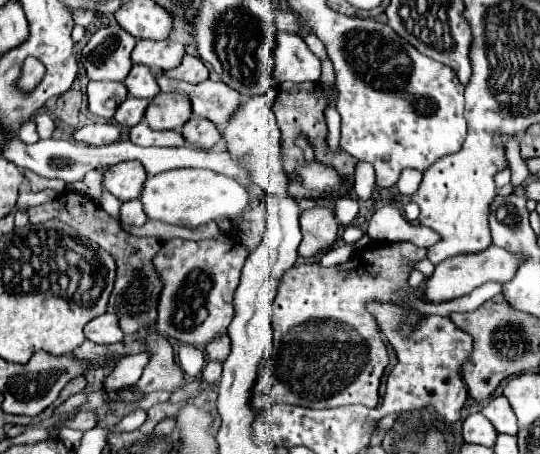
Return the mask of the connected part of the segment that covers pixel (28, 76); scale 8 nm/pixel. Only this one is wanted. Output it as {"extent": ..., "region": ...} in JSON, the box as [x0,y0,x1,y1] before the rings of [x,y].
{"extent":[17,58,45,92],"region":[[[27,58],[27,60],[23,62],[23,68],[21,68],[21,76],[19,76],[17,88],[19,88],[21,92],[33,90],[33,88],[43,80],[43,74],[45,74],[43,64],[41,64],[37,58]]]}

